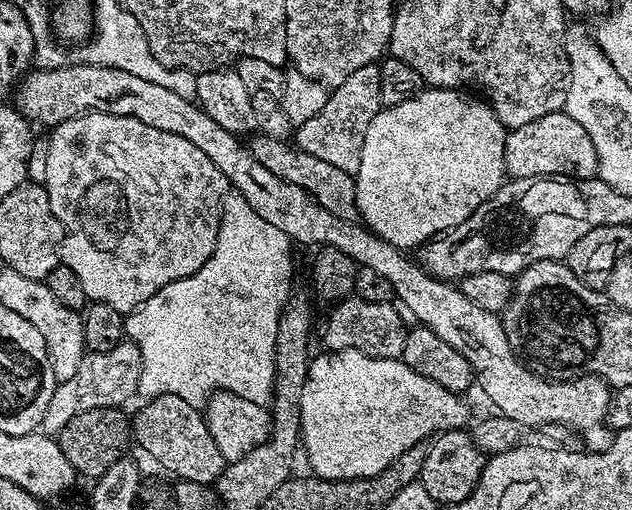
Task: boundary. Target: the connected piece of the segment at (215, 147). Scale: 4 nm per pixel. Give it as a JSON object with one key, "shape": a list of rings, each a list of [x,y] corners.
{"shape":[[[72,63],[38,70],[42,71],[34,69],[23,75],[16,88],[16,109],[31,124],[53,129],[85,111],[99,111],[136,117],[154,129],[164,129],[166,133],[176,133],[186,141],[192,141],[192,145],[203,150],[212,165],[224,173],[227,184],[239,191],[244,201],[248,201],[264,221],[276,225],[276,229],[283,231],[295,244],[303,243],[311,248],[315,245],[335,247],[348,253],[359,267],[371,267],[376,269],[376,273],[388,277],[397,302],[407,312],[410,310],[421,326],[432,328],[438,337],[452,345],[452,349],[464,353],[468,365],[472,365],[474,370],[477,386],[482,386],[483,393],[494,402],[493,410],[497,414],[508,416],[524,429],[559,423],[582,434],[585,450],[612,449],[615,432],[610,429],[598,431],[598,423],[607,422],[612,402],[612,391],[605,379],[582,373],[577,377],[566,377],[570,379],[563,383],[549,383],[544,376],[529,371],[518,360],[510,344],[511,332],[506,330],[503,320],[495,312],[480,309],[472,297],[462,292],[461,286],[429,275],[421,263],[406,256],[409,254],[403,248],[384,241],[361,222],[328,213],[328,209],[300,189],[300,185],[292,185],[287,179],[276,177],[276,173],[264,169],[264,165],[252,157],[249,146],[239,136],[216,125],[216,121],[212,121],[195,100],[179,97],[172,93],[172,89],[152,85],[152,81],[144,81],[144,77],[124,73],[124,69]]]}

